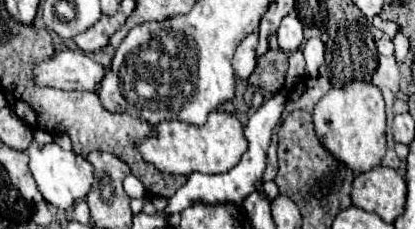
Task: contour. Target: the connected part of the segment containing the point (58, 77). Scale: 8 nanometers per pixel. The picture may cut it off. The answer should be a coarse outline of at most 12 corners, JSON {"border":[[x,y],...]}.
{"border":[[79,51],[55,53],[35,81],[97,91],[107,69]]}

